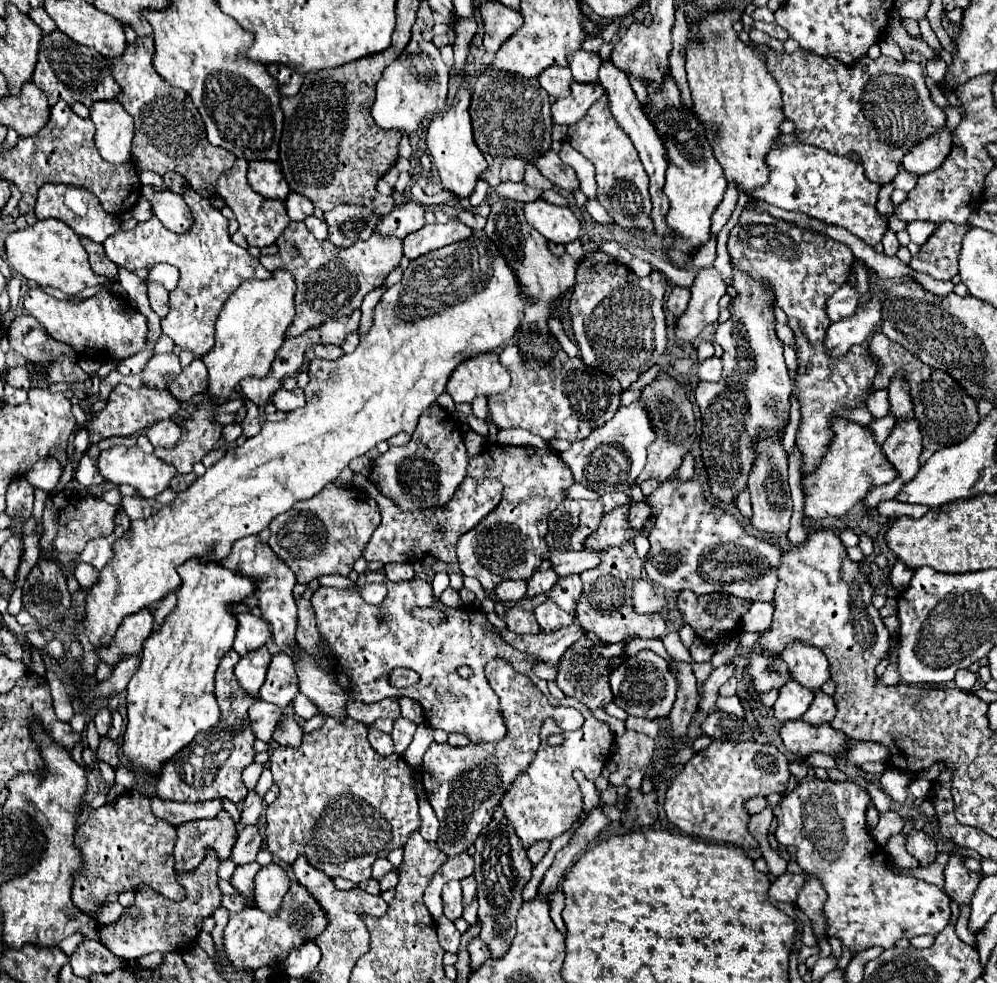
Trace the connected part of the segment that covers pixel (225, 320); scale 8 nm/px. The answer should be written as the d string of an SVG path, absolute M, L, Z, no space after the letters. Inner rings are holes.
M276 270L270 280L246 280L228 298L216 320L216 344L202 358L208 366L206 396L214 400L228 400L244 378L268 376L274 354L284 342L284 332L294 318L296 282L290 272Z

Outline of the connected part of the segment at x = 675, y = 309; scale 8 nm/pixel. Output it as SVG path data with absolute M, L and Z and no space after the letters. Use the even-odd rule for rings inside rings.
M674 286L670 296L668 296L666 306L674 316L682 316L682 312L688 308L688 302L690 302L690 288Z

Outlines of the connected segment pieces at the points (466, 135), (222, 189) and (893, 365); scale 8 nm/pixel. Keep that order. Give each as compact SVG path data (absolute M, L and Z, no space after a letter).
M462 88L458 92L458 96L452 102L452 108L448 108L446 112L442 112L440 116L436 116L430 126L428 126L428 150L430 156L436 162L442 186L448 188L454 196L458 198L470 198L476 182L478 182L478 174L482 170L486 170L486 160L482 156L482 152L478 150L478 146L474 144L472 138L472 124L470 124L470 114L468 114L468 106L470 106L470 92L466 92L466 88Z
M238 158L236 164L230 170L226 170L226 172L222 172L222 176L218 176L216 194L222 196L226 206L234 212L234 216L238 220L238 226L240 226L238 230L246 236L248 244L264 248L264 246L270 246L270 244L276 242L276 238L288 226L290 218L286 214L284 200L266 200L262 194L258 194L250 188L250 184L246 180L246 170L248 170L248 160Z
M876 332L870 338L868 348L870 348L870 354L874 356L874 360L878 360L878 376L874 378L874 388L870 388L870 392L886 388L896 372L902 372L904 380L910 386L914 416L920 420L920 432L924 438L924 450L920 456L920 464L926 464L926 460L938 448L958 444L974 432L976 424L980 422L976 400L972 396L968 396L966 390L962 386L958 386L952 376L946 376L946 372L942 372L938 368L930 368L928 364L918 360L914 354L904 350L900 344L890 342L882 332Z

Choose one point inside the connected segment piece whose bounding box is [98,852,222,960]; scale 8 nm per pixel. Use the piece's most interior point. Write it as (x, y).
(152, 924)

